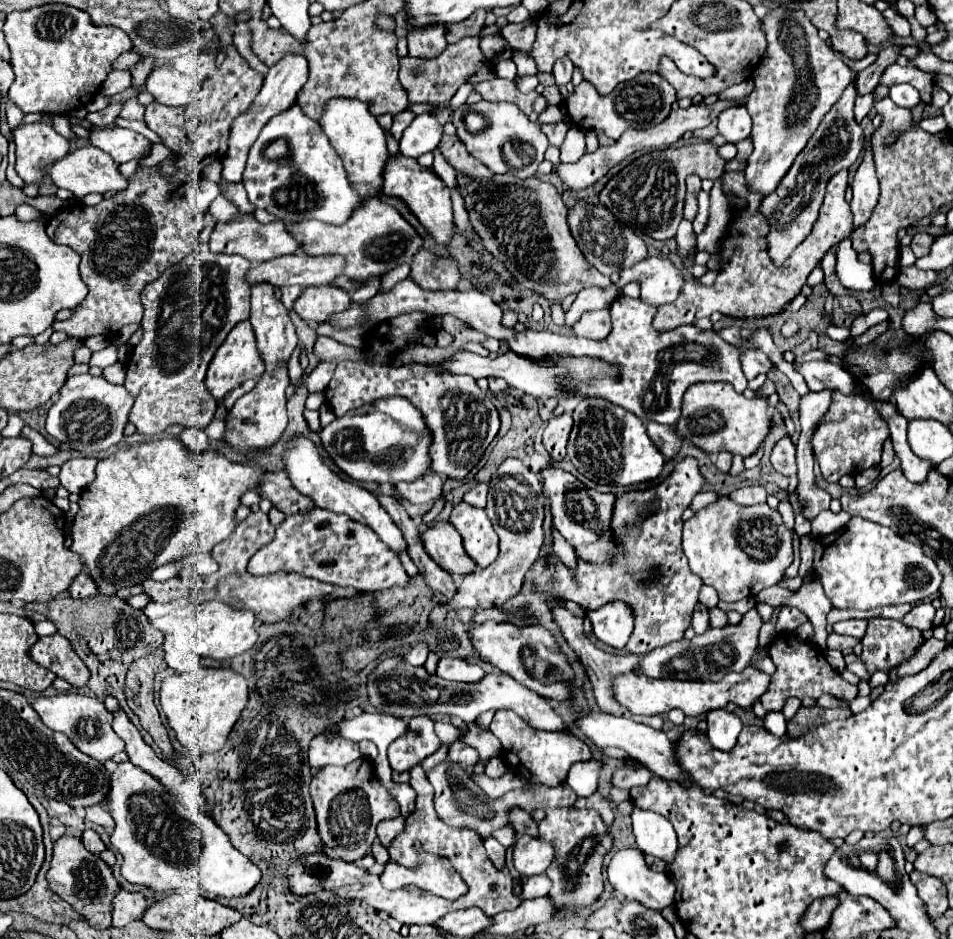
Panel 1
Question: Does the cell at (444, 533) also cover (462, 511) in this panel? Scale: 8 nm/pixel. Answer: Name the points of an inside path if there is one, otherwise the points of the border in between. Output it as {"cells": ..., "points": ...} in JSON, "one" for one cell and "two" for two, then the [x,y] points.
{"cells":"two","points":[[449,522],[454,525],[456,531],[462,536],[464,549],[470,556],[470,559],[476,563],[477,568]]}

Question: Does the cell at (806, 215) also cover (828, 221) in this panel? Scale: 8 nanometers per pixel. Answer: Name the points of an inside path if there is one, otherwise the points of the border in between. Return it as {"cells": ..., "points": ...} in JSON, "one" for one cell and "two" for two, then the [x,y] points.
{"cells":"two","points":[[783,265],[784,261],[794,252],[794,249],[812,232],[814,223],[819,217],[819,210],[824,202],[827,184],[840,169],[844,169]]}

